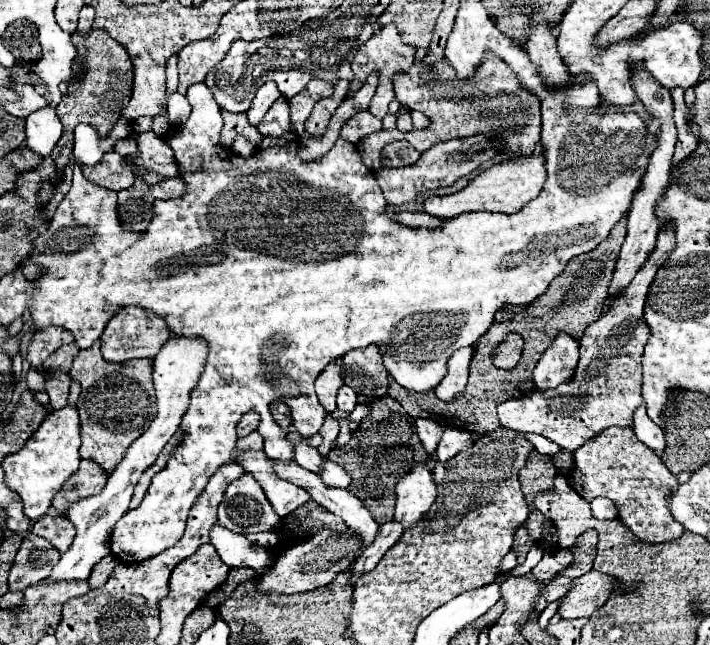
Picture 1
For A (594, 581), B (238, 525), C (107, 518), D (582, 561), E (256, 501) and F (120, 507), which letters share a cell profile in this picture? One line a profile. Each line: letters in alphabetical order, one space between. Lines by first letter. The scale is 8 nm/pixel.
A
B E
C F
D

